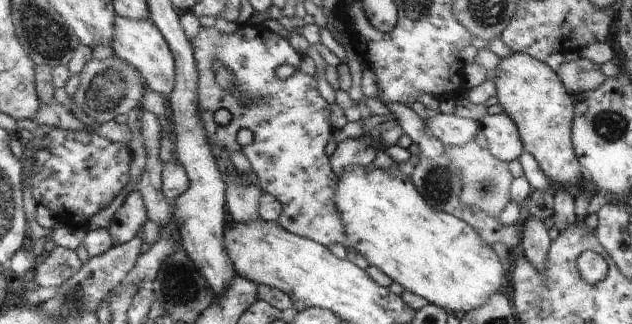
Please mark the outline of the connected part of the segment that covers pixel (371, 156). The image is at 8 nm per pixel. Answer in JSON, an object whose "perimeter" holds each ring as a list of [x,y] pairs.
{"perimeter":[[[348,138],[337,144],[334,153],[331,155],[331,165],[334,171],[344,177],[348,167],[368,167],[377,156],[379,148],[374,145],[366,145],[358,138]]]}

